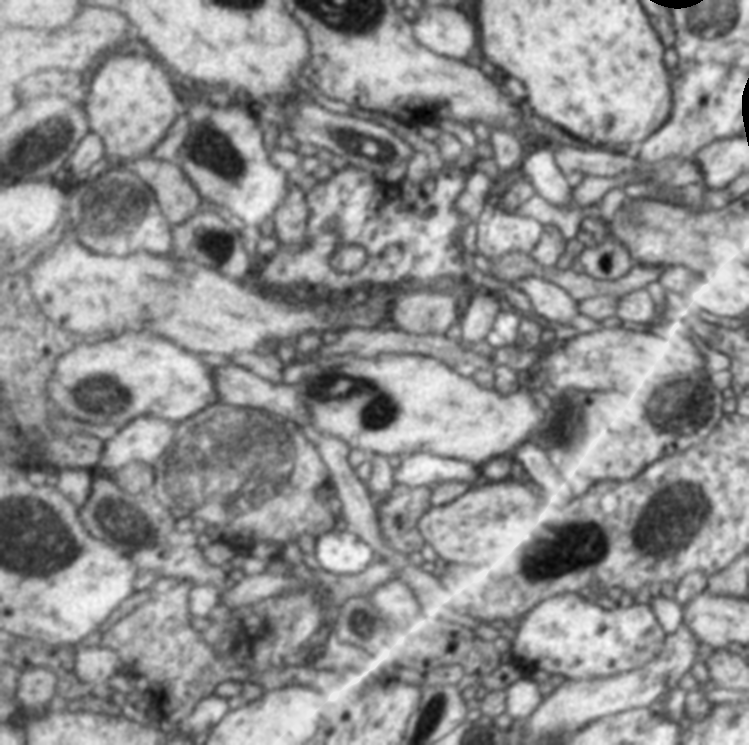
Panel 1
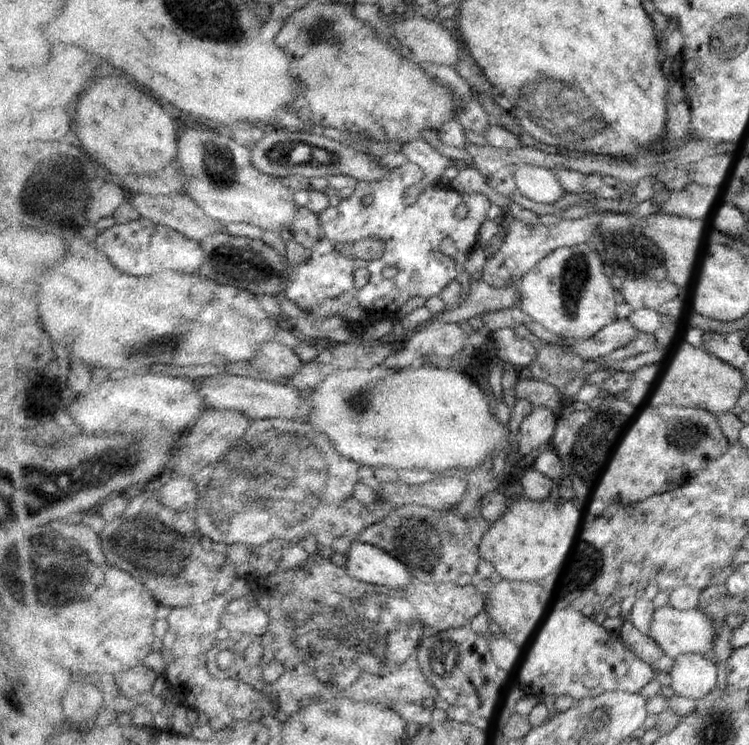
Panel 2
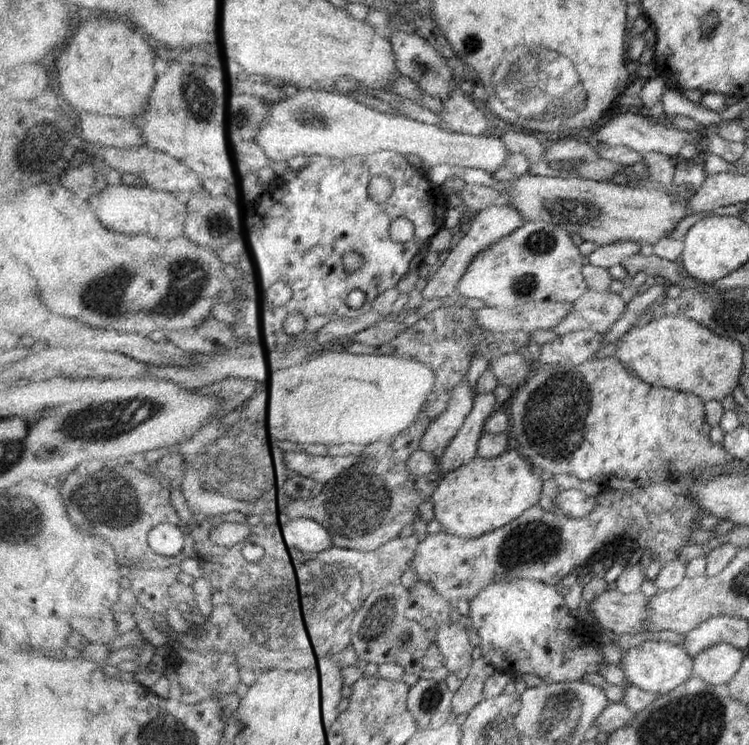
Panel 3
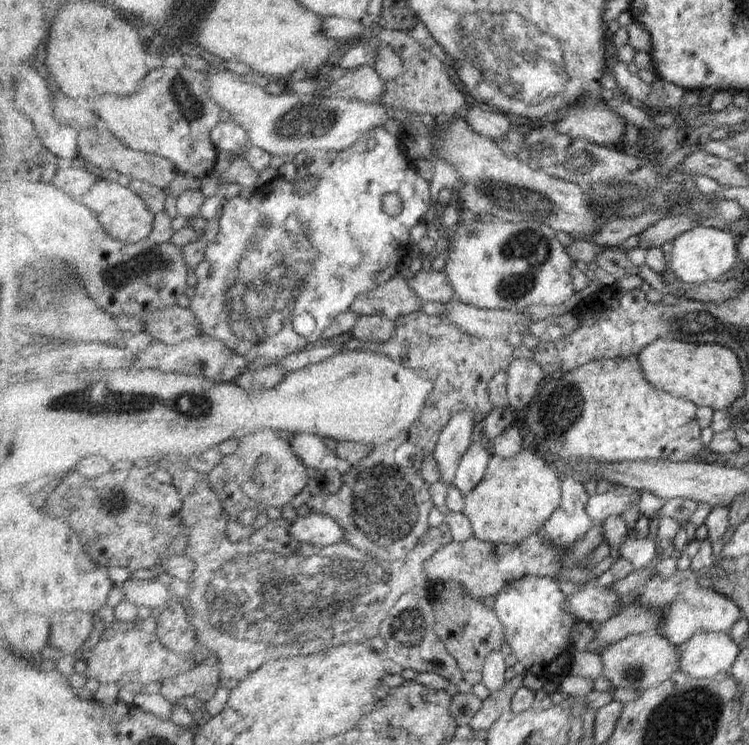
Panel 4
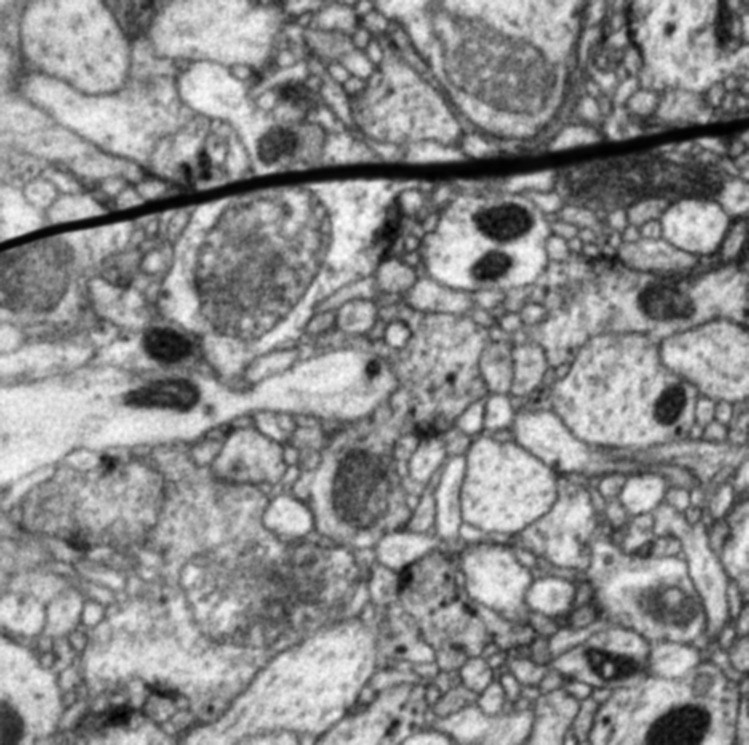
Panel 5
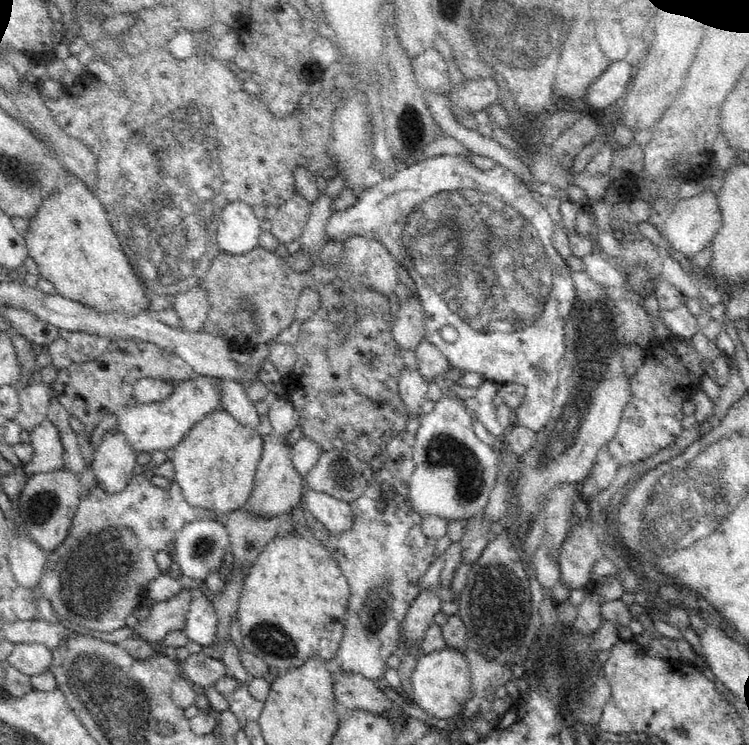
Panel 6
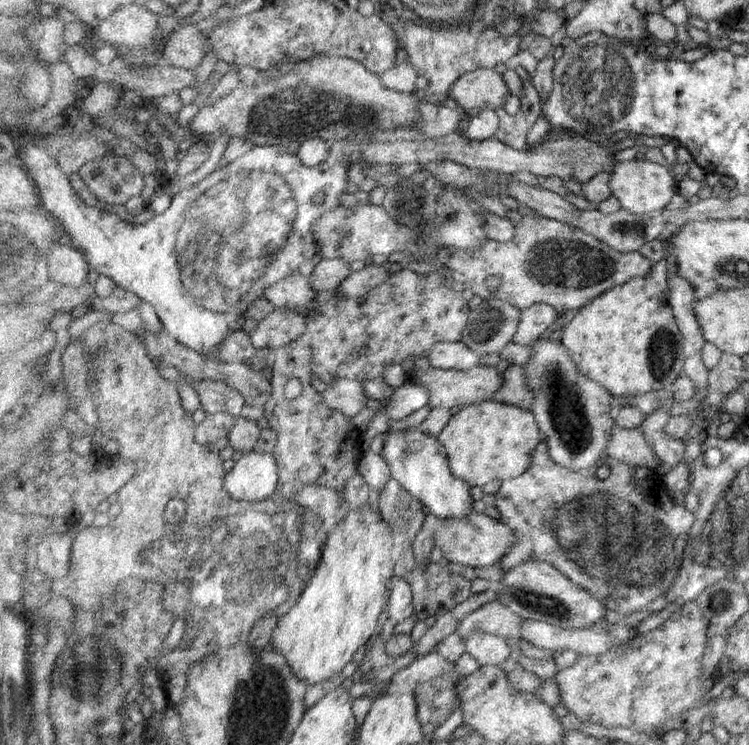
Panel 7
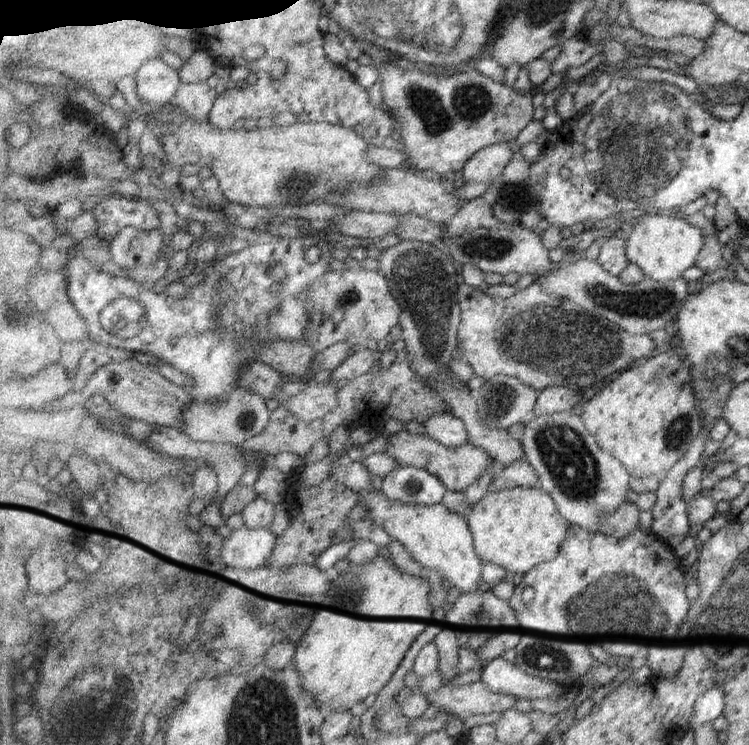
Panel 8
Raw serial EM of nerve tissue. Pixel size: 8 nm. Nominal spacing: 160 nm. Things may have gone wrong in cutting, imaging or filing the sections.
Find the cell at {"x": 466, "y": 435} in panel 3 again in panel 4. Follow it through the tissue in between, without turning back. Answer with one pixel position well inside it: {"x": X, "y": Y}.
{"x": 472, "y": 470}

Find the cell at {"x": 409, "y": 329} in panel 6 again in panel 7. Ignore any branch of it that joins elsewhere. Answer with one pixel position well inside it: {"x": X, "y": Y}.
{"x": 295, "y": 291}

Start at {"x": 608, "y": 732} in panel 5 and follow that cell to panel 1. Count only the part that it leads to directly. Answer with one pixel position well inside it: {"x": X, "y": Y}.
{"x": 734, "y": 728}

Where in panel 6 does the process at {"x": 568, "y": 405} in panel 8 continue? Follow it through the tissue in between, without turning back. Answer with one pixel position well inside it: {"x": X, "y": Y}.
{"x": 335, "y": 515}

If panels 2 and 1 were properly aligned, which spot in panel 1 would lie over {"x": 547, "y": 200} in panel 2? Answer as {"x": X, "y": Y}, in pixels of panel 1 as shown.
{"x": 525, "y": 180}

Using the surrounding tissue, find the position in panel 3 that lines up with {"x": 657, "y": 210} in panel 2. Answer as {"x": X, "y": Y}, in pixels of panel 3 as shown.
{"x": 632, "y": 177}

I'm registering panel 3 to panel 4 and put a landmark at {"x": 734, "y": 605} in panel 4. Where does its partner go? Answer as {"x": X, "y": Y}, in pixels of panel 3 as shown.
{"x": 729, "y": 614}

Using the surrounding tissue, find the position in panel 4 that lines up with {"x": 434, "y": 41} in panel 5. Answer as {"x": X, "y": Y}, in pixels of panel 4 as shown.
{"x": 426, "y": 12}

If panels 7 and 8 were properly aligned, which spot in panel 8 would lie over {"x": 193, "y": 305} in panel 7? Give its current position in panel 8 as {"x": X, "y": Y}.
{"x": 214, "y": 370}

